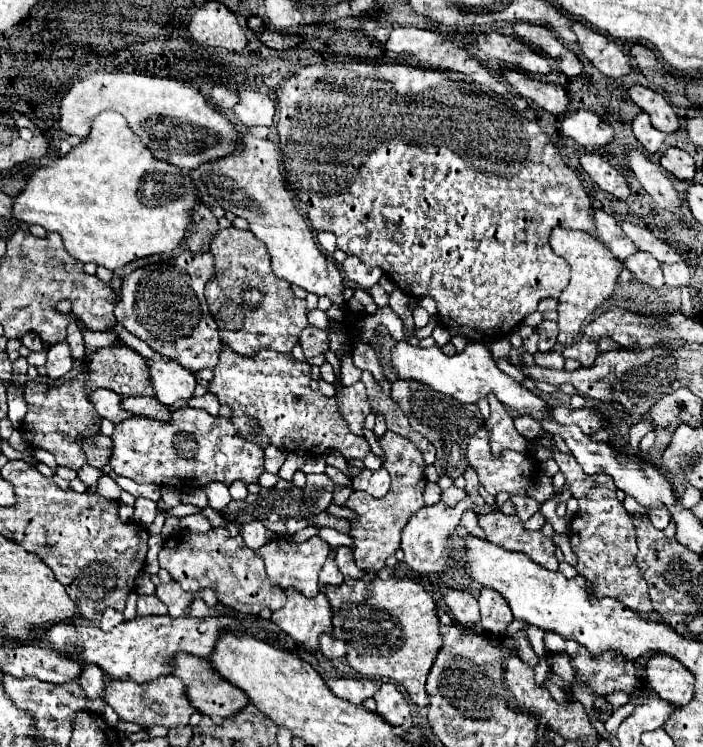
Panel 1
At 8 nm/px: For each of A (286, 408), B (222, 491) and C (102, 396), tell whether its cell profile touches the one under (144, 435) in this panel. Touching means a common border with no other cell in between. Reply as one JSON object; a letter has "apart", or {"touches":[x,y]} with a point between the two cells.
{"A":{"touches":[244,436]},"B":{"touches":[215,480]},"C":{"touches":[124,420]}}

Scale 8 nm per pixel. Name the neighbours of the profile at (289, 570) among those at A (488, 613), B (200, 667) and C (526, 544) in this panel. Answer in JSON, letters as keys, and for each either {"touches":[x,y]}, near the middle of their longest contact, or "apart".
{"A":"apart","B":"apart","C":"apart"}

